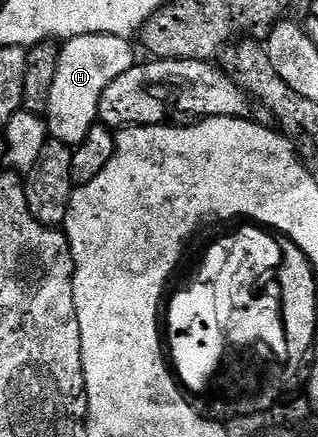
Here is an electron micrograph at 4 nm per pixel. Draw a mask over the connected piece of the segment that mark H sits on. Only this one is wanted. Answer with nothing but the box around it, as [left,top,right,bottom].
[46,34,138,146]

